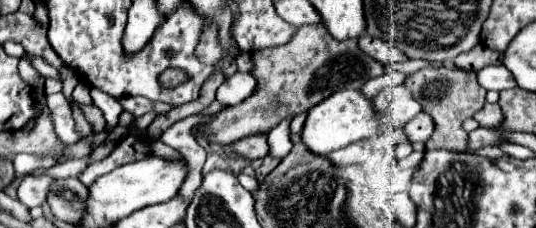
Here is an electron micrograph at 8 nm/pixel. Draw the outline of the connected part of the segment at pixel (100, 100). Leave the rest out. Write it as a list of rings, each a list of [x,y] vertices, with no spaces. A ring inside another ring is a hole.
[[[94,87],[90,89],[90,93],[92,93],[92,99],[94,99],[94,105],[102,109],[102,113],[104,113],[104,117],[106,117],[106,123],[108,123],[108,127],[110,127],[110,131],[112,131],[112,129],[118,125],[120,113],[124,111],[122,105],[120,105],[120,101],[114,99],[114,97],[110,97],[108,93],[102,93],[102,91],[94,89]]]

